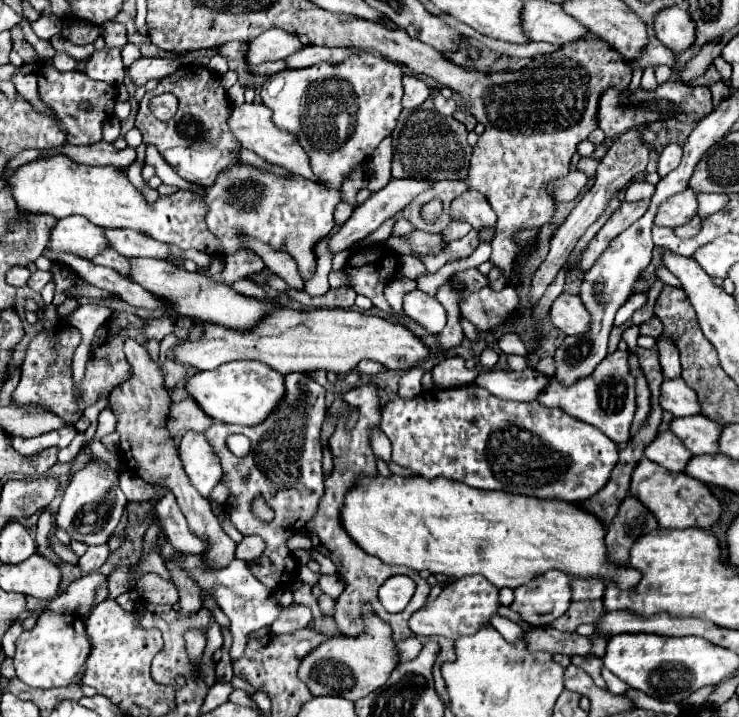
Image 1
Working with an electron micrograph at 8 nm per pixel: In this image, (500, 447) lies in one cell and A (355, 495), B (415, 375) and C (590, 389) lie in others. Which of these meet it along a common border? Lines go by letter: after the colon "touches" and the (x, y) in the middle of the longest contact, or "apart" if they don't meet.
A: touches (494, 490)
B: touches (409, 397)
C: touches (580, 421)

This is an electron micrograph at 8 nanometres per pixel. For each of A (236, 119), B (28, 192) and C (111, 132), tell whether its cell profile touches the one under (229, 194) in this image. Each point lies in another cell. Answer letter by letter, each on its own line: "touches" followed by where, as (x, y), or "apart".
A: touches (304, 176)
B: touches (208, 227)
C: apart

